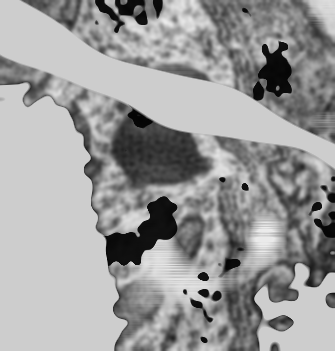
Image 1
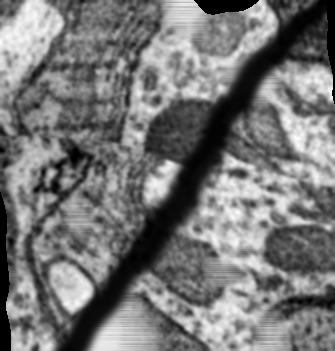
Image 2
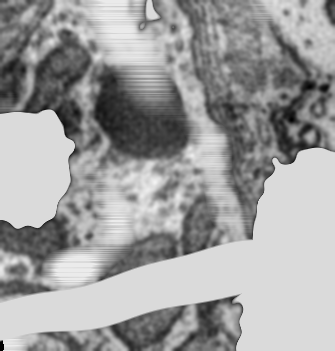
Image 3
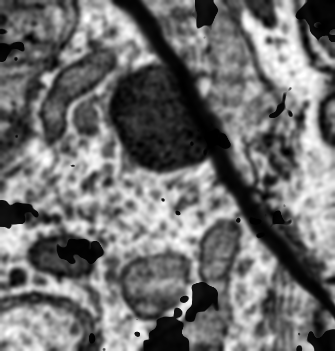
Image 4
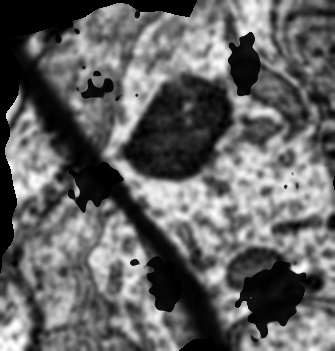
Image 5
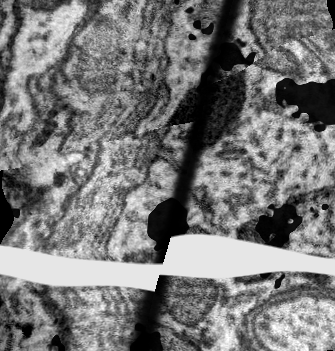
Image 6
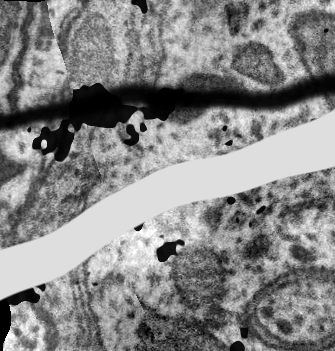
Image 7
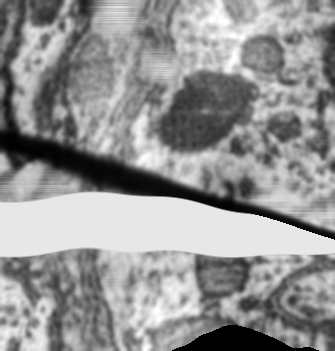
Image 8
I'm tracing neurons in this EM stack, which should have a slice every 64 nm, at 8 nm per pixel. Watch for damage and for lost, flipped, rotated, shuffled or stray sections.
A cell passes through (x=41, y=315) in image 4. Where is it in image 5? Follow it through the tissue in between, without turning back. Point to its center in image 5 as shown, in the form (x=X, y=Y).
(x=298, y=337)

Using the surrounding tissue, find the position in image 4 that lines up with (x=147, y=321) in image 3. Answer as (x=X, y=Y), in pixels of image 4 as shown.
(x=155, y=290)

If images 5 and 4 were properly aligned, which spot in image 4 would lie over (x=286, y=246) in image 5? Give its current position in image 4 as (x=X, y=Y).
(x=44, y=237)

